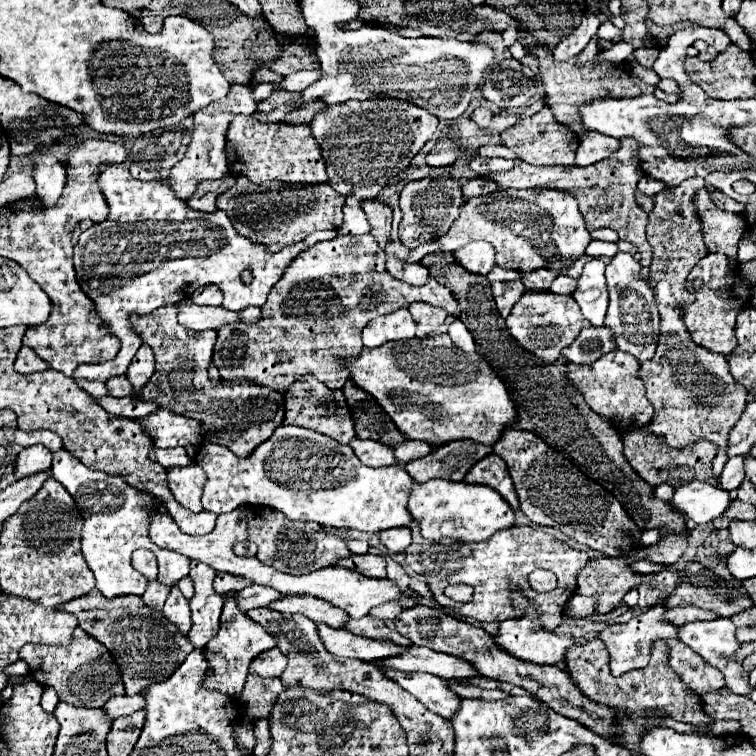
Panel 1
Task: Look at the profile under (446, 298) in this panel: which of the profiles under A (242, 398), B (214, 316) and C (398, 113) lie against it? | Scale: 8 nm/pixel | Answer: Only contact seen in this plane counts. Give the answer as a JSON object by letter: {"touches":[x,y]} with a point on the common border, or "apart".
{"A":{"touches":[254,383]},"B":{"touches":[241,322]},"C":{"touches":[353,235]}}

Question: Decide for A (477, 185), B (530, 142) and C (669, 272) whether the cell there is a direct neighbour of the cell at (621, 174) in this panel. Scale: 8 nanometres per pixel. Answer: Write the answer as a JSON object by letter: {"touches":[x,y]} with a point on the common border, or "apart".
{"A":{"touches":[493,181]},"B":{"touches":[548,164]},"C":{"touches":[648,240]}}

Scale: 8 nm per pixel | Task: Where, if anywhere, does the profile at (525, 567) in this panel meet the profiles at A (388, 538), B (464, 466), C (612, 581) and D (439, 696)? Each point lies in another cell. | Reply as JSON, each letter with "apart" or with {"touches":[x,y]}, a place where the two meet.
{"A":{"touches":[411,539]},"B":"apart","C":{"touches":[578,574]},"D":"apart"}

